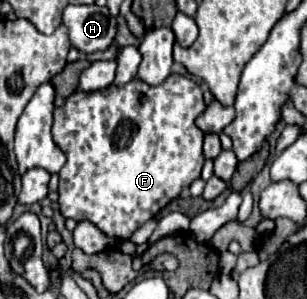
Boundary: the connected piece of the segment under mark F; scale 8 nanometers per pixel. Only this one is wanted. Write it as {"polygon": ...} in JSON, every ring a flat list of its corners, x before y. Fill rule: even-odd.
{"polygon":[[171,74,163,84,159,86,149,86,143,84,139,78,137,82,129,82,123,88,117,86,107,86,103,90,95,90,95,92,83,92,83,90,75,90,61,108,55,108,53,112,53,140,55,144,65,152,67,162,59,172,59,212,63,218,73,218,75,222,91,222,95,224,103,234,107,234,109,238,117,238,117,240,129,240,133,236,133,232,137,228,141,228,151,216,159,214,159,210,163,210,171,200,175,200,185,188,189,188,189,184,201,176,201,168,203,168,203,132,195,126,195,118,203,112,205,102,203,102,203,90,189,78,181,76,181,74]]}

